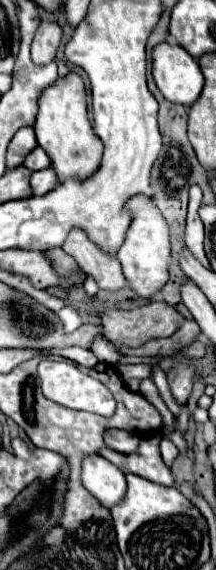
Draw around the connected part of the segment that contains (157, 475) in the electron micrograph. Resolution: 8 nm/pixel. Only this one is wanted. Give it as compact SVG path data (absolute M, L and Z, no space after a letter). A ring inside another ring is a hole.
M154 431L152 437L142 437L138 449L130 455L118 453L110 447L102 447L100 455L112 461L122 473L134 473L158 485L172 485L174 483L172 471L164 465L158 443L160 443L160 435L158 431Z

